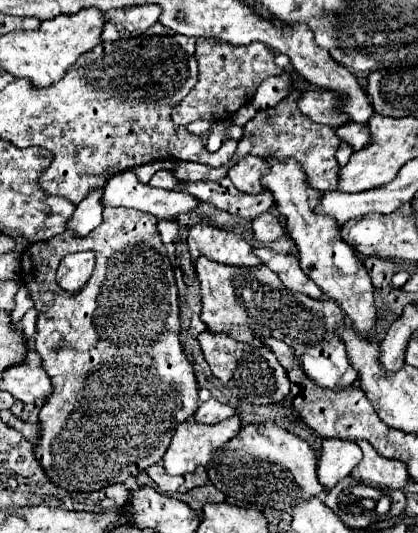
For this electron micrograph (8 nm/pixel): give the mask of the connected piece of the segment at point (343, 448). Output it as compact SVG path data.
M325 438L319 458L319 482L327 488L327 492L361 462L361 448L353 440L341 438Z

